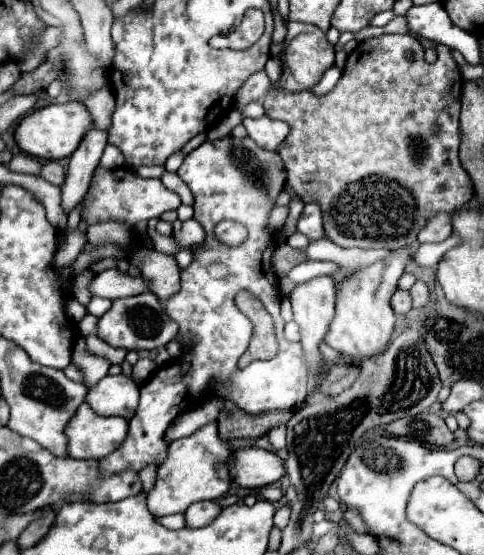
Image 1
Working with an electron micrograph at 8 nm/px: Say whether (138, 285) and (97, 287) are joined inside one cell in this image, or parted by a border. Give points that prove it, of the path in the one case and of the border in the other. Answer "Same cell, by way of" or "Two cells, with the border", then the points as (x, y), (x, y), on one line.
Same cell, by way of (118, 288)

